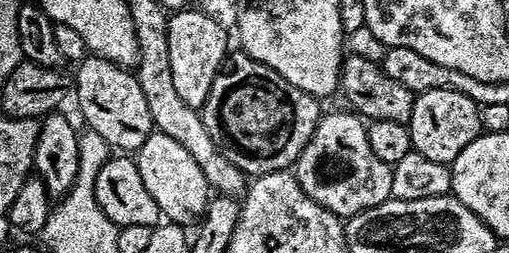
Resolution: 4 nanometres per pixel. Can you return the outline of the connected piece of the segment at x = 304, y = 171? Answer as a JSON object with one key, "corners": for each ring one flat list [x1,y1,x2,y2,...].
{"corners":[[346,111,323,114,292,168,304,193,339,217,380,206,391,198,392,189,391,164,380,161,380,157,372,153,366,123,357,114]]}

